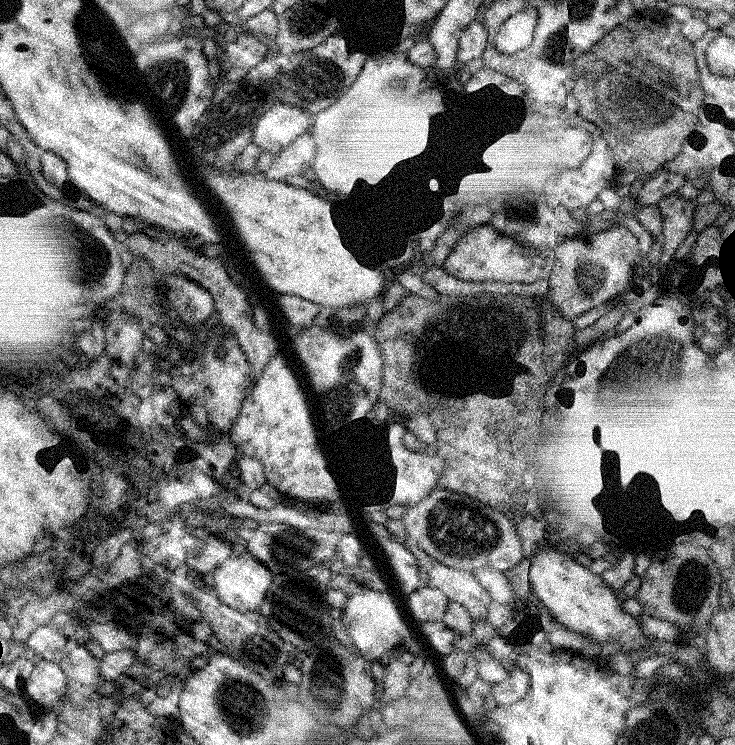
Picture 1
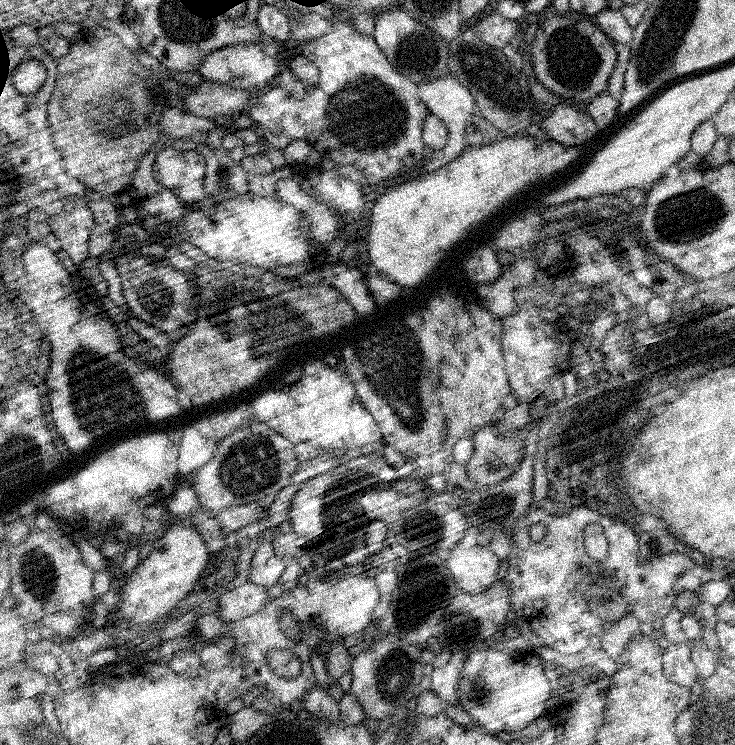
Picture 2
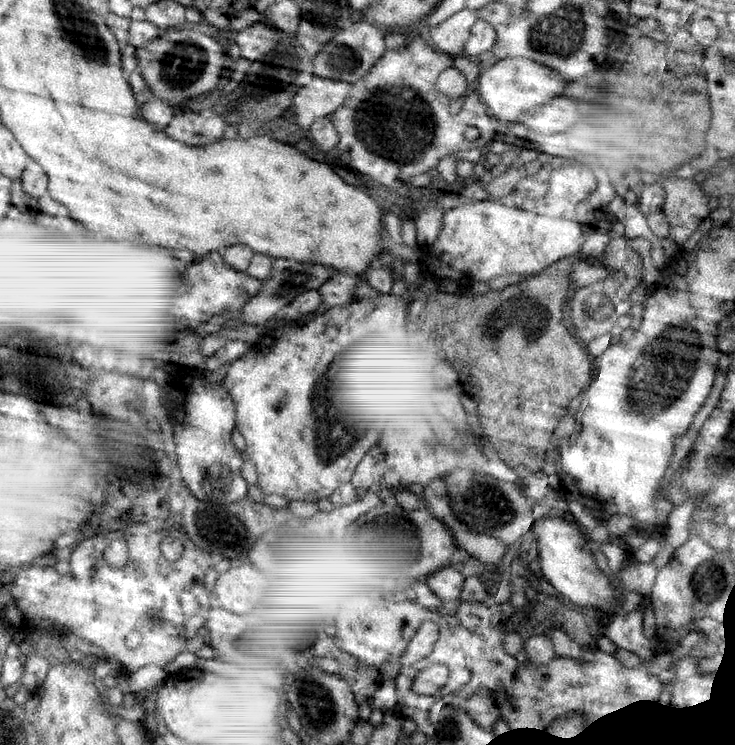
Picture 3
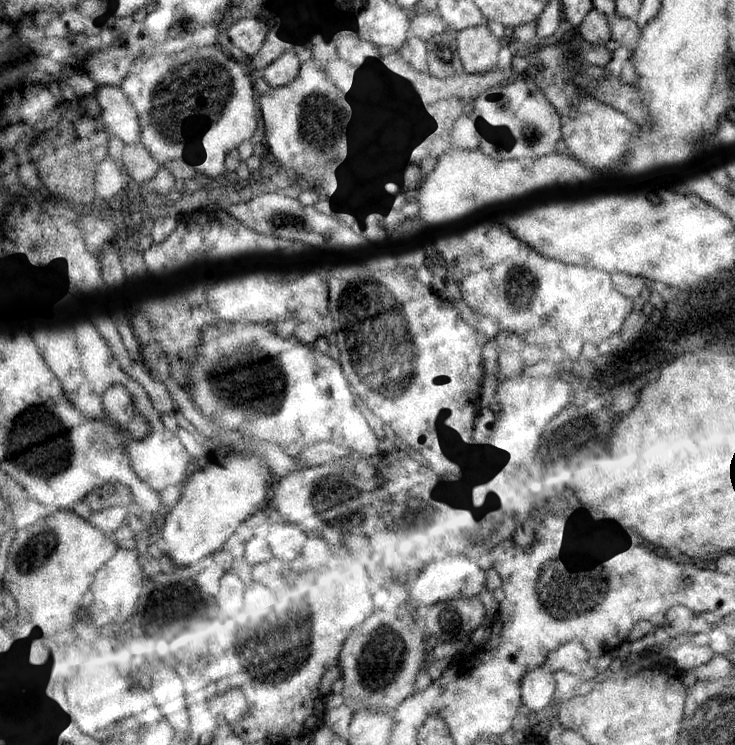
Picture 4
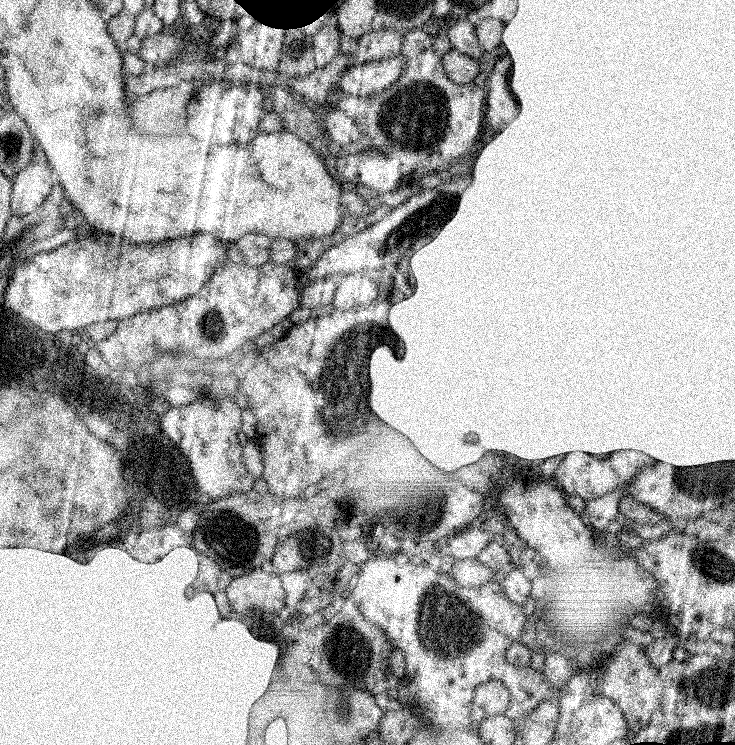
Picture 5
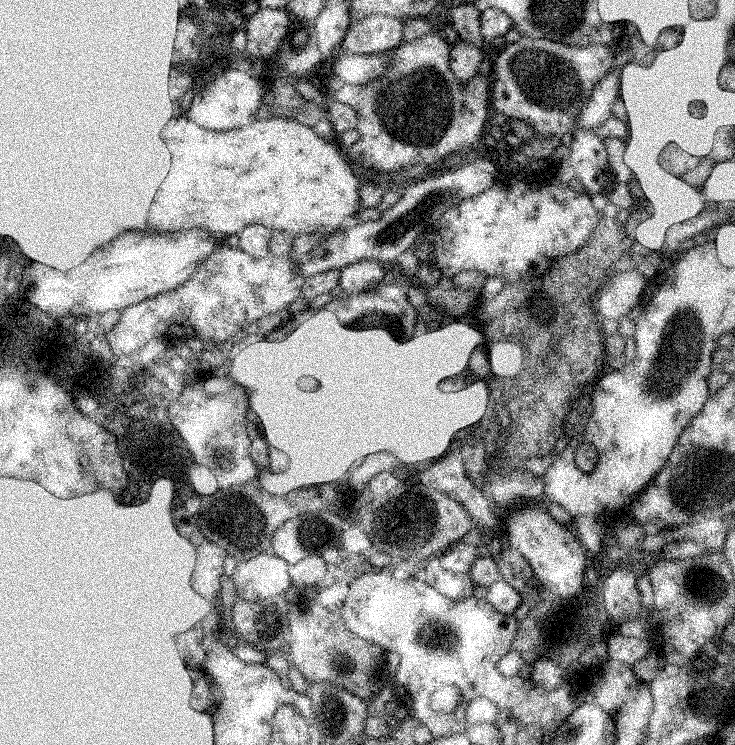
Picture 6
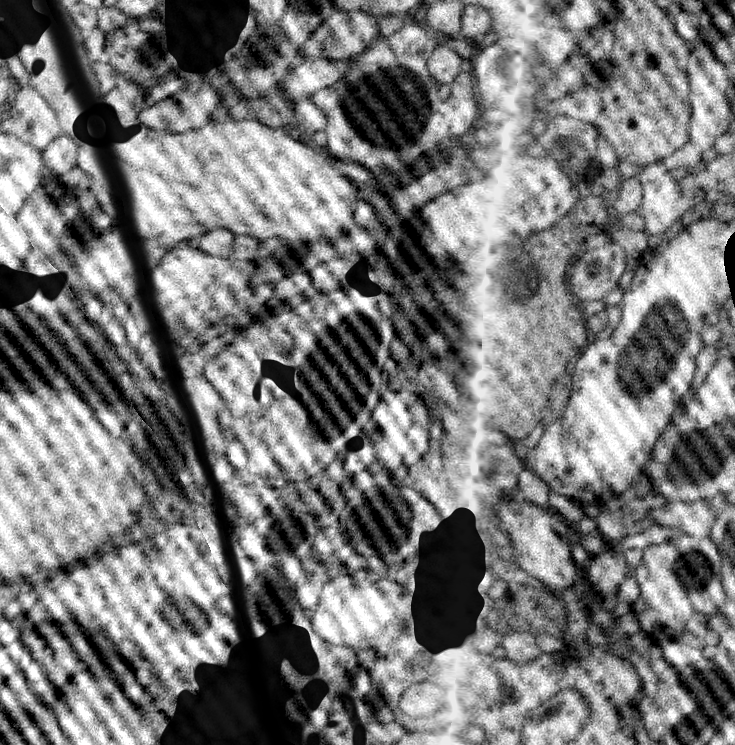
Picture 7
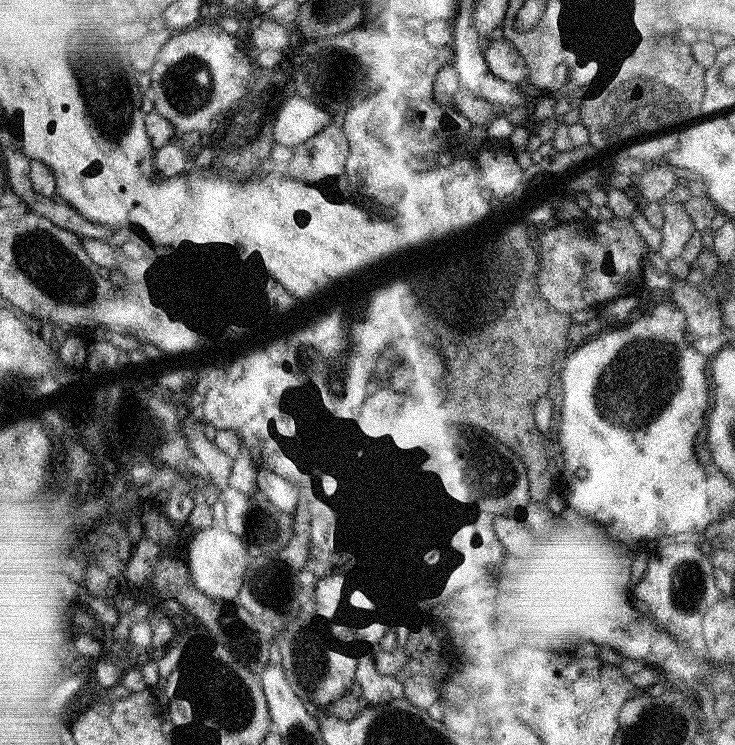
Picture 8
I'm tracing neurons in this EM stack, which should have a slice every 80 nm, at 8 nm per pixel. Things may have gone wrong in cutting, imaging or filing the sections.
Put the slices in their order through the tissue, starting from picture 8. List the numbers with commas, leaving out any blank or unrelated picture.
8, 1, 2, 3, 7, 6, 5, 4

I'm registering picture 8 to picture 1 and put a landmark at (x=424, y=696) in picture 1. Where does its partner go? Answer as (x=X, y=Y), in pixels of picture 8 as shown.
(x=407, y=683)

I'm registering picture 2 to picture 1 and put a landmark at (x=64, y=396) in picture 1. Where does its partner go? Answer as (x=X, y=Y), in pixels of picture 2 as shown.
(x=662, y=378)

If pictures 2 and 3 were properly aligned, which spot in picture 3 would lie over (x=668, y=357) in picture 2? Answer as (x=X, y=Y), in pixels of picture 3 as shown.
(x=37, y=378)

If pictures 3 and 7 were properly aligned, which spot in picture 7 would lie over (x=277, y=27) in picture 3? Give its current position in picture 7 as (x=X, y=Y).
(x=255, y=12)

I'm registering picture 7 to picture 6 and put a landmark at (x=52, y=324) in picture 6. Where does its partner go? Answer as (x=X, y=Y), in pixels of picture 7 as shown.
(x=85, y=340)

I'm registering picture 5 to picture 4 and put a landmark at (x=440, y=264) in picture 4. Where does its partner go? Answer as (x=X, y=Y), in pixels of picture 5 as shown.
(x=292, y=307)

